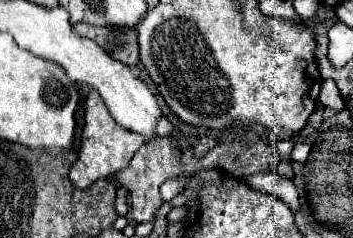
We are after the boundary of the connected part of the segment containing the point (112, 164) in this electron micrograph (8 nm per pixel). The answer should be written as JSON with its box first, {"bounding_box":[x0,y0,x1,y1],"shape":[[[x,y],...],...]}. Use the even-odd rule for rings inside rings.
{"bounding_box":[71,90,147,188],"shape":[[[91,90],[87,100],[85,100],[85,128],[83,128],[83,136],[81,136],[81,150],[79,150],[79,158],[71,168],[71,182],[77,188],[87,188],[91,186],[95,180],[99,178],[109,178],[113,174],[117,174],[119,170],[123,170],[129,160],[133,158],[133,154],[145,144],[147,140],[135,136],[133,132],[127,132],[125,128],[119,128],[119,124],[115,124],[111,112],[107,112],[107,106],[103,104],[99,92]]]}

